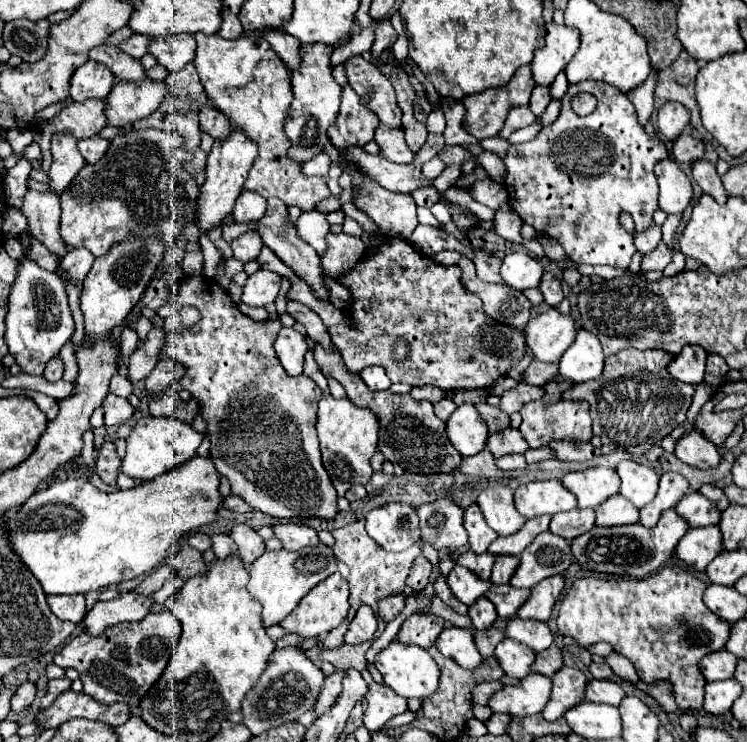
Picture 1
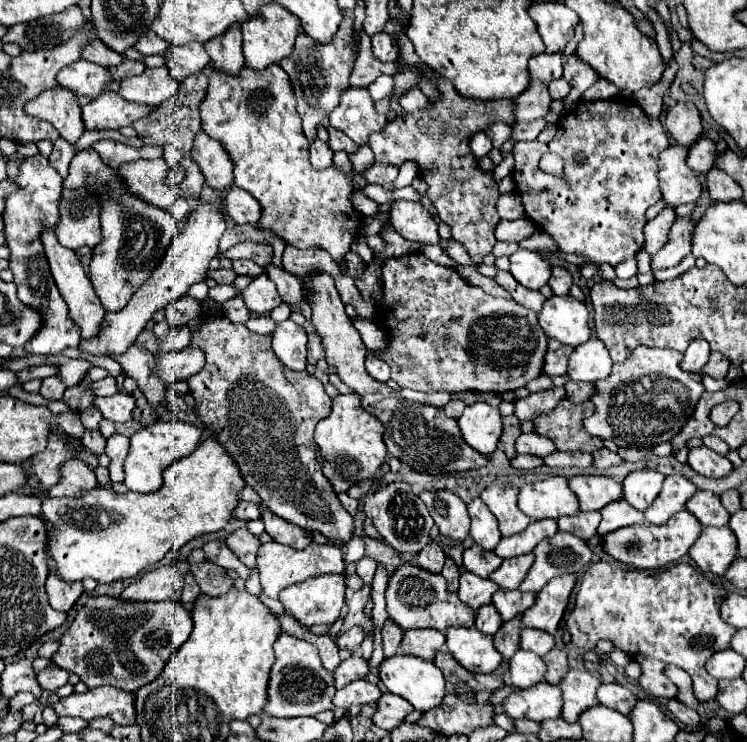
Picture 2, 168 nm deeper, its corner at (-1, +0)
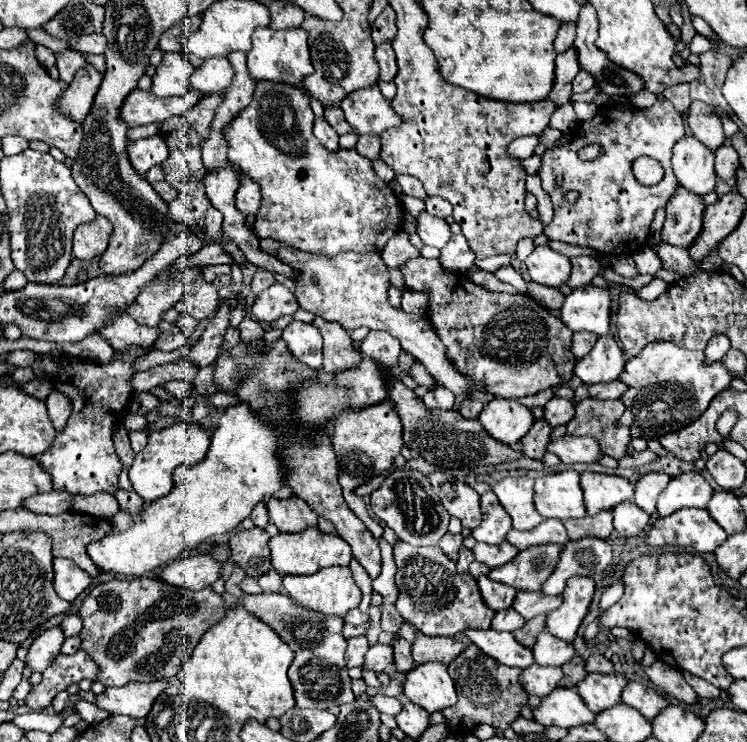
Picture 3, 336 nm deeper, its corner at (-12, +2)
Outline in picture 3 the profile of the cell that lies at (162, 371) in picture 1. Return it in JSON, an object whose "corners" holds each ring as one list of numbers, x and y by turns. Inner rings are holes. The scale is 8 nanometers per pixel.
{"corners":[[226,303,226,305,220,307,216,317,208,323,202,337,192,345,192,353,190,353,188,359,196,367,212,365,218,359,218,351,220,351,224,333,228,329,228,323,230,323,230,309,228,309,228,303]]}

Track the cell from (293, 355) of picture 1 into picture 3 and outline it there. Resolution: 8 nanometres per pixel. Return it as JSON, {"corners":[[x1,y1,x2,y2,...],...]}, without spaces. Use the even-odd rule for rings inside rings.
{"corners":[[292,321,284,331,282,339,286,341,292,357,310,369,320,369,322,363,322,335,312,323]]}

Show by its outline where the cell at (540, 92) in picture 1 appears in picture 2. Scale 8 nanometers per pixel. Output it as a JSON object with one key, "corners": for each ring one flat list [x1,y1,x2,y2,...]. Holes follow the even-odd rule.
{"corners":[[555,79,555,81,549,83,547,89,549,89,549,95,553,99,563,99,569,93,569,83,565,79]]}

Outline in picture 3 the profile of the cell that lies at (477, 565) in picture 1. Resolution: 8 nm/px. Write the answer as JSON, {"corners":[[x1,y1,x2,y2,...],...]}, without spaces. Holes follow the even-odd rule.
{"corners":[[502,541,498,545,488,545,488,543,476,543,474,549,472,549,474,557,480,561,480,563,486,563,490,569,494,567,500,567,508,561,512,561,518,553,516,547,512,547,508,541]]}

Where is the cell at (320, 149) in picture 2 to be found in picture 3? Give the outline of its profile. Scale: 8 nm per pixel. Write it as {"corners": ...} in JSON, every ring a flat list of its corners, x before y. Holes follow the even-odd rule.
{"corners":[[320,117,314,119,314,135,318,137,318,141,326,149,336,151,336,147,338,147,338,135,336,135,336,131,332,131,332,127,330,127,330,123,326,119,320,119]]}

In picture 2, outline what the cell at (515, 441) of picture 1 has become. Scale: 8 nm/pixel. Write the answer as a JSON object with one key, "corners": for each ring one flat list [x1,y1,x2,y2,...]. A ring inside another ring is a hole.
{"corners":[[521,433,521,437,515,441,515,451,545,457,545,455,555,451,555,445,551,439,541,437,537,433]]}

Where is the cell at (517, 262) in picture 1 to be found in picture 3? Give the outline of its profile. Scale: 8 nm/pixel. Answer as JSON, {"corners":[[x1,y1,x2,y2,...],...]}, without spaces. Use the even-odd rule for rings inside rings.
{"corners":[[548,245,536,247,526,257,526,267,532,281,546,285,546,287,562,287,570,277,570,259]]}

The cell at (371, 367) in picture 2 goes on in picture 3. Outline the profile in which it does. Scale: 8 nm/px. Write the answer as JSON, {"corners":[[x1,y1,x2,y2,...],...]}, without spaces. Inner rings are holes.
{"corners":[[370,331,366,335,366,339,362,341,362,345,360,345,362,355,376,357,388,367,396,365,400,351,402,351,400,341,396,337,392,337,392,335,388,335,386,331]]}

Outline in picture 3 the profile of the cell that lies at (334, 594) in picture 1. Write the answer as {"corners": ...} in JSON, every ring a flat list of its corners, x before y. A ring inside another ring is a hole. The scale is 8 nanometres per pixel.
{"corners":[[328,567,316,575,284,575,284,591,300,605,320,611,322,615,346,615,350,609,358,607,362,591,352,579,350,567]]}

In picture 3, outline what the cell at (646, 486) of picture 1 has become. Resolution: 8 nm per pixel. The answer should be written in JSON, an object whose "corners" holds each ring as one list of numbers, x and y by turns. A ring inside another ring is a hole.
{"corners":[[646,473,636,481,636,493,634,493,634,503,646,511,654,513,656,511,656,499,662,493,662,489,668,485,670,477,664,473]]}

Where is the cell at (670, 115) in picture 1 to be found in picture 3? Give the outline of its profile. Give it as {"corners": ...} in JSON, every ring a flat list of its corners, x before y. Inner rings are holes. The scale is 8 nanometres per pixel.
{"corners":[[692,101,688,111,688,127,692,129,692,135,712,151,728,141,722,131,720,117,704,101]]}

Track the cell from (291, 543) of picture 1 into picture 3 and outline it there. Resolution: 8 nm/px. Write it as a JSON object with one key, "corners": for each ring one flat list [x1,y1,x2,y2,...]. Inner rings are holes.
{"corners":[[272,497,266,503,266,507,272,523,284,533,304,531,306,527,316,525,318,519,318,515,300,497,290,497,290,499]]}

